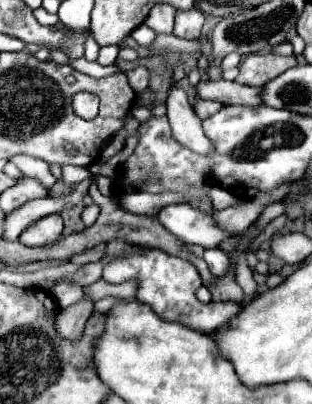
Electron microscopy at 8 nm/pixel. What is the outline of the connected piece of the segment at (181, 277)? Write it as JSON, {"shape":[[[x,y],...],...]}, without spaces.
{"shape":[[[112,239],[108,241],[108,255],[116,255],[116,253],[128,253],[126,259],[120,261],[112,261],[104,267],[104,279],[108,283],[124,283],[128,279],[138,279],[138,295],[136,299],[150,305],[156,315],[160,315],[166,321],[178,321],[190,329],[208,333],[218,329],[220,325],[226,325],[229,320],[238,314],[242,305],[234,302],[222,303],[200,303],[196,299],[196,289],[202,285],[202,277],[198,273],[193,264],[186,263],[182,259],[171,257],[164,251],[158,249],[150,249],[144,253],[136,253],[132,245],[120,241],[120,239]]]}

